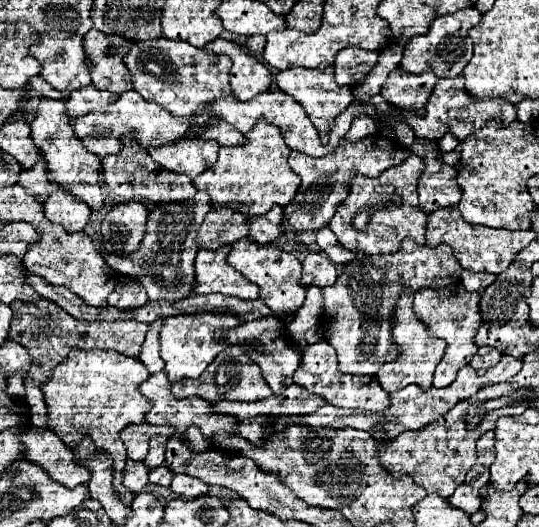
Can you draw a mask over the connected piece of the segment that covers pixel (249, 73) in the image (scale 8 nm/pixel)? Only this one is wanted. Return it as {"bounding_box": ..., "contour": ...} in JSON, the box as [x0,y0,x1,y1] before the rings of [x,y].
{"bounding_box":[204,38,272,100],"contour":[[[218,38],[204,46],[206,52],[212,54],[226,54],[232,58],[232,70],[230,70],[230,84],[232,94],[236,100],[250,100],[260,92],[270,90],[272,74],[264,62],[250,56],[248,50],[244,50],[242,44],[226,38]]]}

